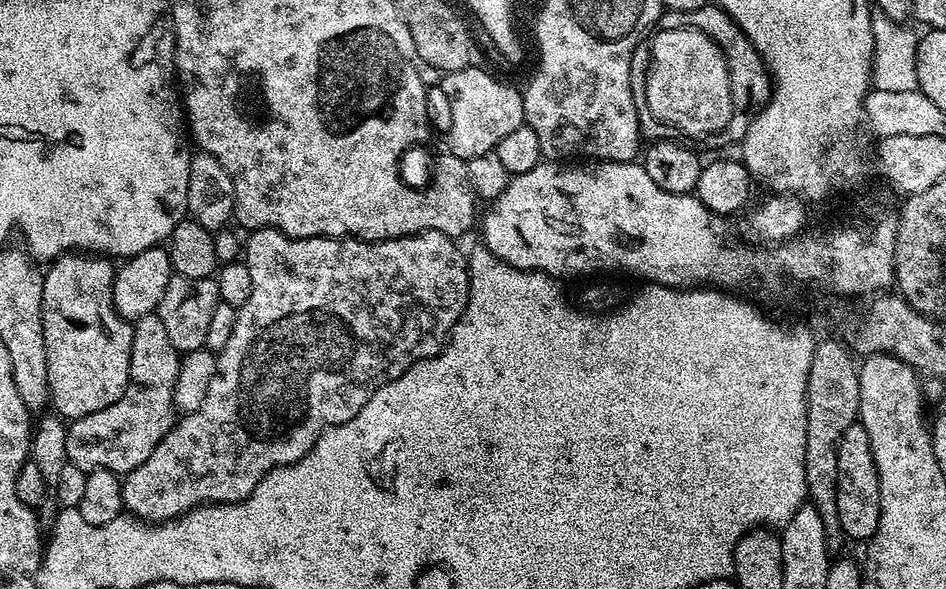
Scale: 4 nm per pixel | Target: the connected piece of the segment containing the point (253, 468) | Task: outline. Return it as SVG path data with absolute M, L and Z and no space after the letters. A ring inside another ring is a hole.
M257 228L249 236L252 237L248 241L245 239L242 244L242 259L250 270L250 298L237 311L230 338L224 348L219 349L216 369L209 380L200 407L181 415L173 423L172 429L154 446L151 454L132 472L127 473L120 485L123 507L145 522L174 520L203 504L234 504L244 500L269 469L300 460L312 448L312 439L319 436L325 428L331 428L333 424L341 424L358 415L370 393L389 373L399 374L418 360L427 360L430 356L438 355L468 301L468 261L465 253L456 249L457 241L453 237L444 236L440 232L373 240L330 236L307 236L297 240L294 236L287 236L279 228Z

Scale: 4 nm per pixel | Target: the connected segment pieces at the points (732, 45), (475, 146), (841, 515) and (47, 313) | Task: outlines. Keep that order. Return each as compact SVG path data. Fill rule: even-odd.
M706 2L693 12L665 11L658 21L658 28L662 31L693 28L704 32L717 44L727 60L729 88L732 91L732 111L736 116L740 116L740 124L744 124L744 116L748 116L748 113L756 115L772 99L774 84L770 79L770 72L763 57L760 56L760 52L748 39L743 29L732 19L731 14L720 7L719 3Z
M483 67L466 68L460 72L449 72L443 77L444 92L448 95L448 108L452 111L452 121L448 124L448 144L451 155L469 160L478 154L486 154L493 151L510 130L518 130L518 126L524 123L524 97L521 89L511 88L500 80L495 80L490 73L484 72Z
M860 423L849 425L836 445L836 520L852 540L867 542L876 533L880 517L880 483L872 447L866 430Z
M65 254L53 261L44 272L42 286L42 334L46 346L48 394L55 415L71 422L94 410L102 410L124 392L128 384L132 324L119 316L112 304L114 264L100 254Z

